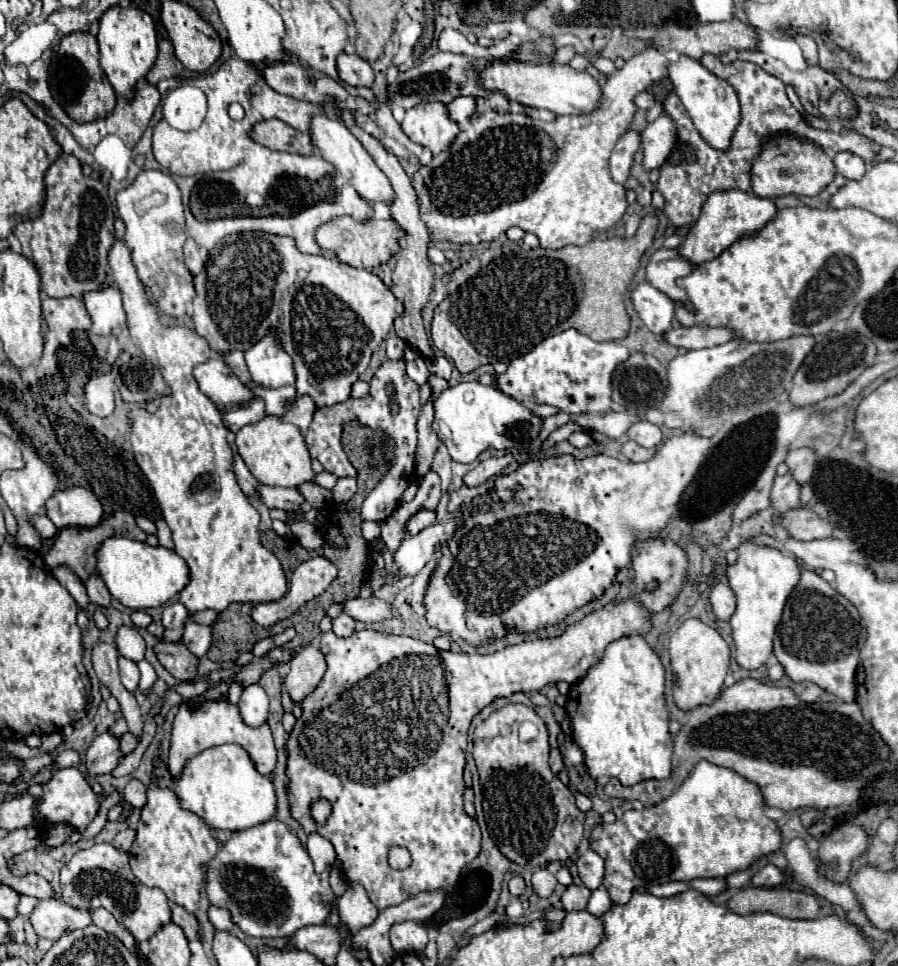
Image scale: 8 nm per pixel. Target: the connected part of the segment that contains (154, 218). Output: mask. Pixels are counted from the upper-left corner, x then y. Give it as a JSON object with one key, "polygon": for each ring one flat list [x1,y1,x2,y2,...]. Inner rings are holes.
{"polygon":[[142,171,116,195,116,205,118,215,126,223,124,239,132,251,138,277,152,291,160,315,184,315,194,299,194,281,182,257,182,247,186,241,184,207,174,179,162,171]]}

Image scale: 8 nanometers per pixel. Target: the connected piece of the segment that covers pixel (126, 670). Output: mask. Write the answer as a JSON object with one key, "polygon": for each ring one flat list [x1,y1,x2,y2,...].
{"polygon":[[120,657,120,659,118,659,118,665,120,665,120,675,122,675,124,687,126,687,130,693,134,693,134,689,138,687,138,681,140,681,138,665,136,665,132,659,126,659,126,657]]}

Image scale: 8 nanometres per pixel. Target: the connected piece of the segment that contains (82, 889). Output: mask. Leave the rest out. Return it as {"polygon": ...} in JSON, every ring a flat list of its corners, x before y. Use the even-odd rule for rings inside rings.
{"polygon":[[96,843,90,849,78,851,62,869,60,875,62,901,76,909,94,911,98,907,108,909,138,943,148,941,162,925,170,921,170,905,160,889,142,885,130,871,128,853,118,851,108,843]]}

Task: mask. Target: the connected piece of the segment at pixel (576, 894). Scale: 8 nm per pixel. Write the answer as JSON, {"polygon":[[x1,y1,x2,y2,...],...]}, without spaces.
{"polygon":[[572,885,564,891,562,895,562,905,570,911,578,911,578,909,585,909,590,898,591,890,581,885]]}

